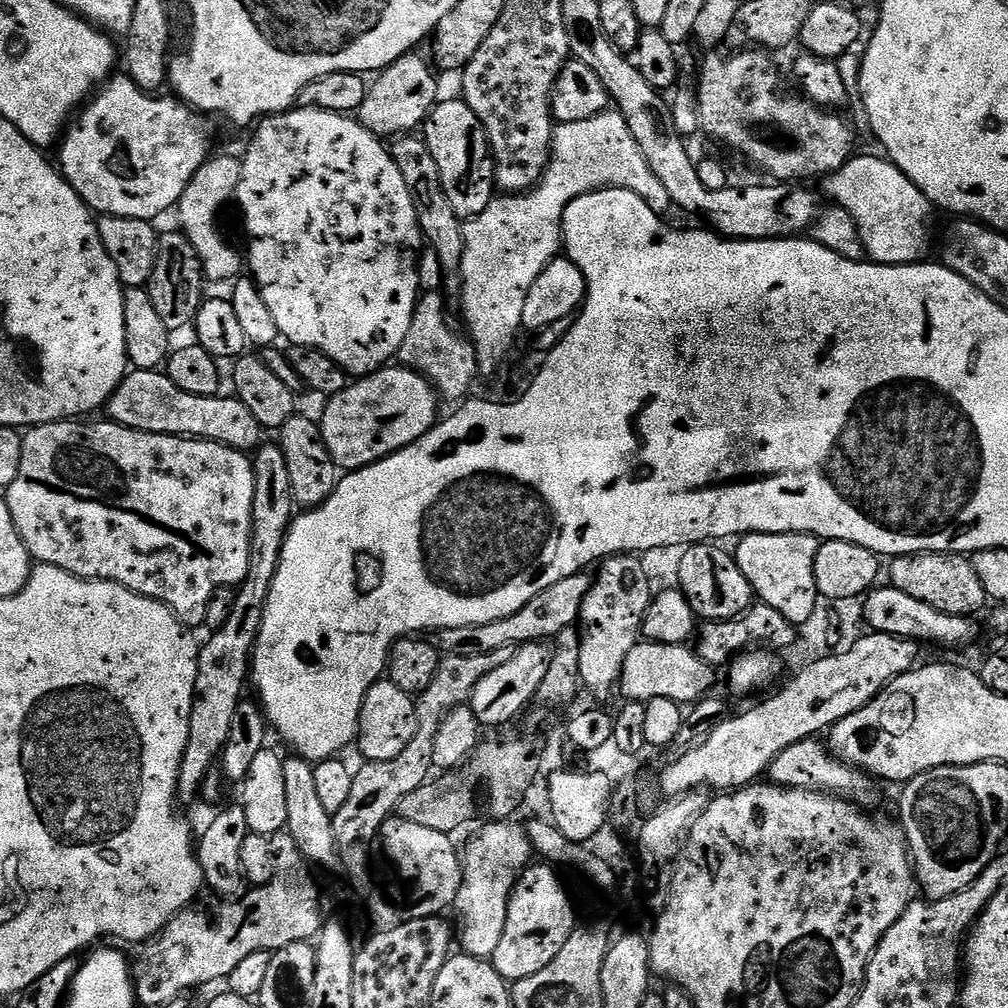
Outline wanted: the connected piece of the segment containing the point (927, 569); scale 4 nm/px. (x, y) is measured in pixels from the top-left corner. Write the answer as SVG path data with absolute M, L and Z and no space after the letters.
M915 552L905 556L891 557L886 568L891 587L902 590L902 594L910 594L910 598L918 598L926 602L926 606L934 606L934 610L942 610L951 616L975 617L976 612L989 603L982 581L974 572L971 559L964 554L951 552Z

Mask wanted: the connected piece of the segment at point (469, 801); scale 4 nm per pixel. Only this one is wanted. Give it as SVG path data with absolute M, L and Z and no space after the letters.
M516 726L485 735L463 767L445 771L437 780L436 777L430 778L418 786L418 790L406 794L406 798L398 802L395 815L406 822L415 822L417 826L427 826L430 830L449 834L456 834L467 820L475 818L480 800L485 800L492 807L493 817L511 817L511 812L523 805L530 784L541 775L541 745L539 735L536 737L532 732L519 732Z

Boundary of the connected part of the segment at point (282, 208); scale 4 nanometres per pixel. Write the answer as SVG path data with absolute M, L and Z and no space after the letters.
M293 107L287 112L278 112L274 116L265 116L255 125L256 133L248 144L240 163L240 181L236 187L235 203L240 203L244 211L244 228L252 241L248 244L246 264L252 267L251 279L259 288L272 317L276 322L277 333L288 339L289 345L297 344L303 348L313 348L338 362L338 366L353 377L369 376L378 372L389 363L388 360L397 355L402 346L402 338L406 338L406 330L410 330L410 322L414 318L416 302L422 295L420 288L420 272L416 269L416 251L422 248L420 223L414 210L414 202L410 190L406 186L406 178L402 178L402 170L398 170L396 159L386 147L385 141L375 136L369 128L363 128L359 119L343 112L331 112L321 108Z

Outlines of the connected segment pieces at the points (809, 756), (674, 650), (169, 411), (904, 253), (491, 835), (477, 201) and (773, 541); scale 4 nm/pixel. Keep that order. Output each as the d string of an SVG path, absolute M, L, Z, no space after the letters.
M816 738L794 742L794 746L782 750L782 754L778 754L769 765L766 776L771 783L785 788L815 788L839 794L845 800L853 801L861 806L869 806L868 804L875 800L876 787L878 787L877 781L867 772L861 772L858 768L843 764Z
M641 642L630 650L620 674L619 691L625 692L628 700L647 702L654 698L670 698L677 700L681 706L691 706L707 697L712 688L713 665L707 664L701 656L697 656L691 647L683 644L654 644Z
M132 370L114 390L106 405L107 419L139 432L216 440L231 448L252 450L261 443L259 422L241 400L231 395L195 396L178 390L172 379L160 370Z
M855 155L836 172L821 179L821 193L848 211L859 232L865 253L880 264L923 261L932 240L934 206L901 170L885 157Z
M498 820L484 825L462 850L460 890L453 904L455 911L460 914L462 932L458 940L467 955L480 959L489 959L498 948L502 932L505 929L508 902L512 895L512 888L519 876L518 862L510 858L516 852L527 853L528 844L523 838L516 838L517 828L508 824L509 821Z
M462 98L441 99L422 125L422 138L434 154L438 174L442 174L442 190L450 198L456 215L471 218L482 214L497 195L496 164L492 161L492 149L488 147L488 135L474 110Z
M750 532L739 537L734 555L746 582L750 582L755 599L774 606L782 618L795 626L806 622L816 606L818 593L814 578L814 558L821 541L806 532Z

